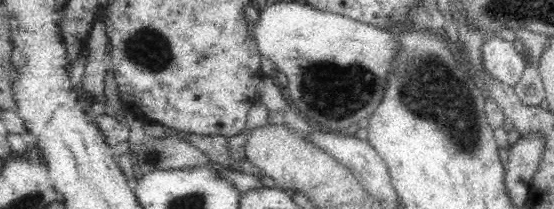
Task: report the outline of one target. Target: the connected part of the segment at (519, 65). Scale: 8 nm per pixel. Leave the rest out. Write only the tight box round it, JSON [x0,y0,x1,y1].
[480,36,525,88]

